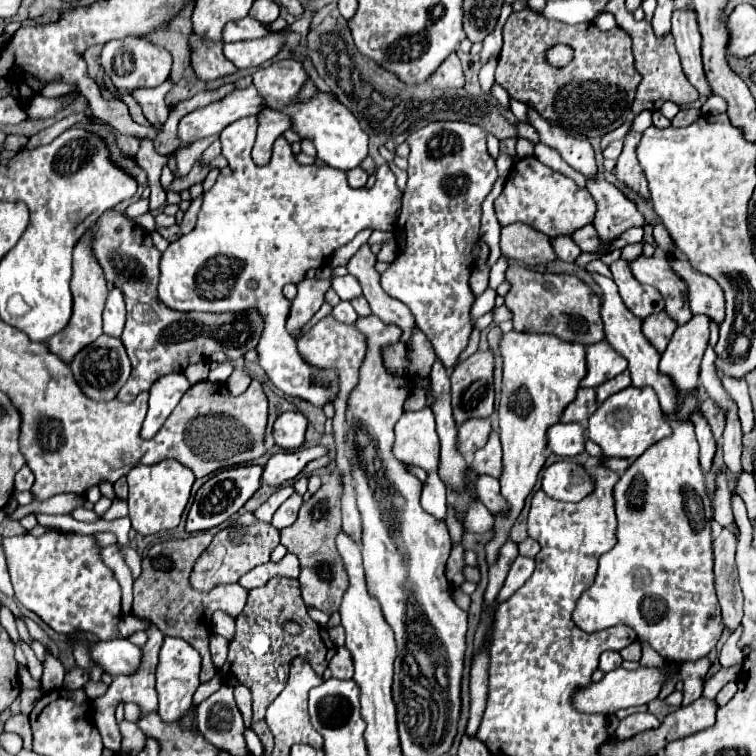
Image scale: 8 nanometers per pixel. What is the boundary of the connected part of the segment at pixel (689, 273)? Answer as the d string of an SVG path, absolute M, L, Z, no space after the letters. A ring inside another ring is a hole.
M667 256L667 260L673 272L679 274L679 278L687 286L691 312L705 314L717 324L721 324L725 318L725 298L723 298L723 290L719 288L719 284L713 278L691 270L691 264L679 256Z

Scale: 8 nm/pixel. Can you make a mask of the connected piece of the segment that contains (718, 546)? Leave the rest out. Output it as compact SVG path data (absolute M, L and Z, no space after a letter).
M723 528L721 534L713 540L715 588L723 610L723 622L731 630L735 630L743 618L743 594L735 570L735 546L737 538L727 528Z

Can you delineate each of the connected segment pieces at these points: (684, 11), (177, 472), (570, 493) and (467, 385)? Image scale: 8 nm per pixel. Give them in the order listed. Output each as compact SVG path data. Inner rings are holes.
M693 6L685 8L675 8L673 10L673 30L675 38L675 48L681 56L683 70L689 78L689 82L699 90L699 94L709 96L711 88L705 80L703 74L703 64L701 64L701 34L697 26L697 14Z
M169 458L169 460L161 460L157 464L151 464L151 466L137 464L127 474L127 482L129 482L131 526L133 526L135 532L147 536L147 534L155 534L155 532L161 532L161 530L175 528L179 524L181 514L185 510L185 504L189 500L195 476L187 466Z
M555 462L543 472L543 492L553 500L577 502L593 490L593 482L585 474L581 464L575 462Z
M475 352L451 372L453 418L459 426L471 418L489 418L495 404L493 394L493 354ZM489 380L489 390L487 390Z

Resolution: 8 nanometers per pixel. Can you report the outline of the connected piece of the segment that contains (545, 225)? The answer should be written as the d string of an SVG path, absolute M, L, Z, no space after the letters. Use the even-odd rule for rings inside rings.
M529 156L517 160L511 168L505 188L495 200L495 214L501 226L523 222L545 232L549 238L555 238L559 234L571 234L587 222L593 222L595 200L587 190L579 190L571 178L541 164L535 156Z

